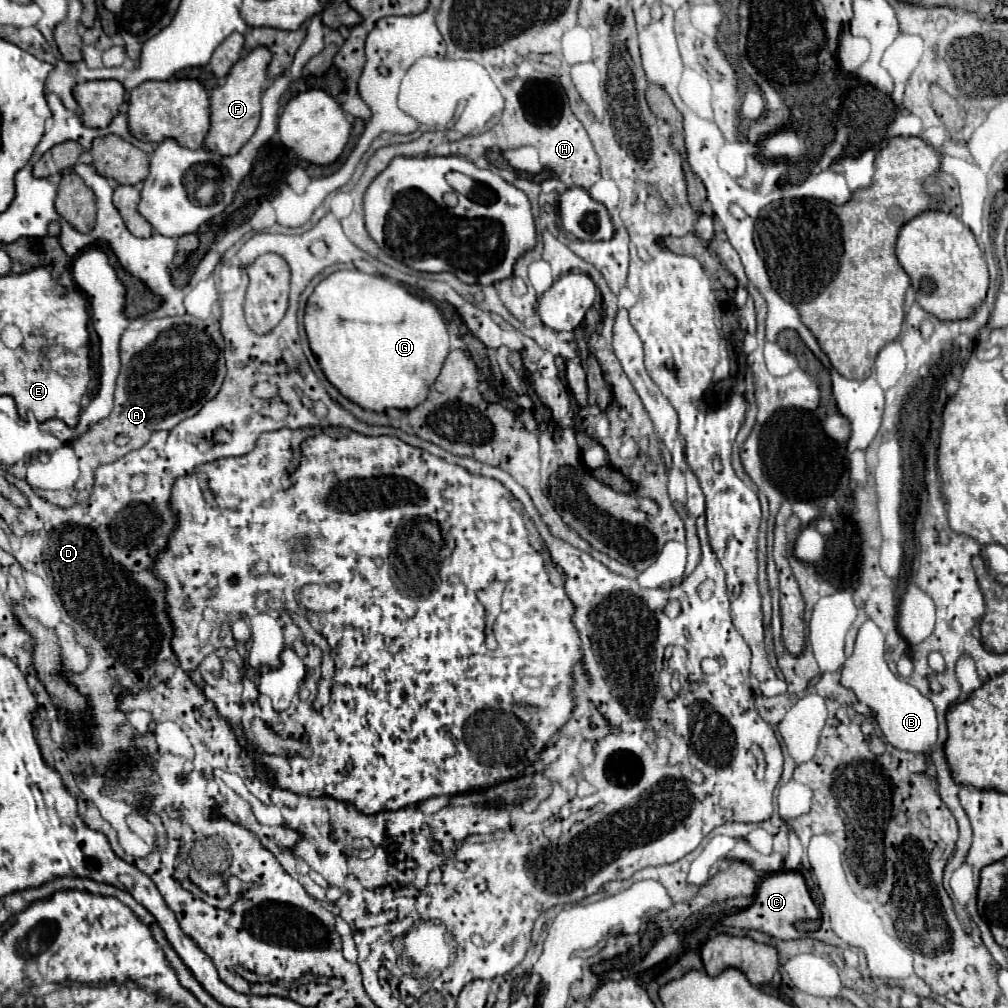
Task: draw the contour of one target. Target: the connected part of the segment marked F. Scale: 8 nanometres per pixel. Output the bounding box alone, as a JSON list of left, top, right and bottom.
[206,45,272,155]

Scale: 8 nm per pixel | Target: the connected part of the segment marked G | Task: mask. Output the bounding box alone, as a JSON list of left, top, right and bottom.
[304,269,450,411]

